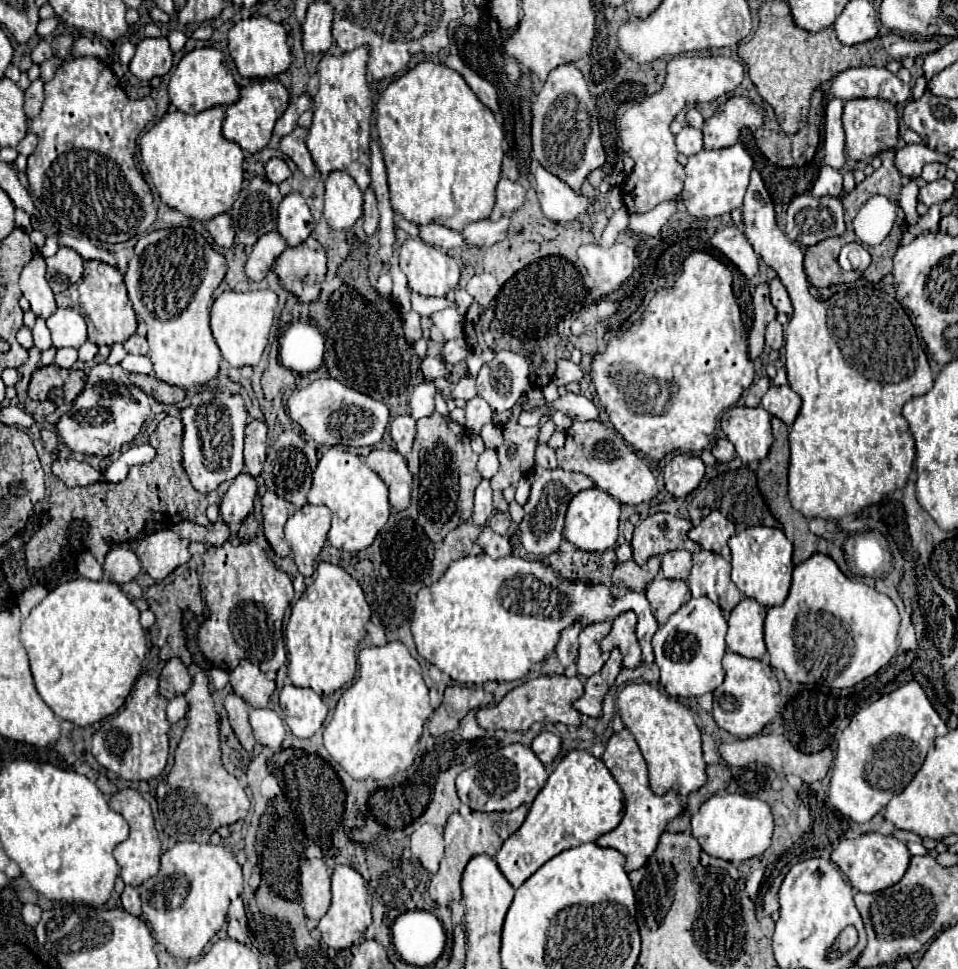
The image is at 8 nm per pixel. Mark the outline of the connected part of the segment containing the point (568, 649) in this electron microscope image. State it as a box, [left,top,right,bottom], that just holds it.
[556,622,582,666]

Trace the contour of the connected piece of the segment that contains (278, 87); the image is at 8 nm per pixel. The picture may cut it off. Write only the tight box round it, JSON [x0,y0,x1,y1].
[222,80,290,154]

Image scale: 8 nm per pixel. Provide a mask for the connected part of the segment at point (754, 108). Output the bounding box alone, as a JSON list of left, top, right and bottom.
[704,96,764,150]

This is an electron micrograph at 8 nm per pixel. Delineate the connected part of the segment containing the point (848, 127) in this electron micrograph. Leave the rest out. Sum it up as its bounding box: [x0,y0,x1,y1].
[844,98,898,162]

